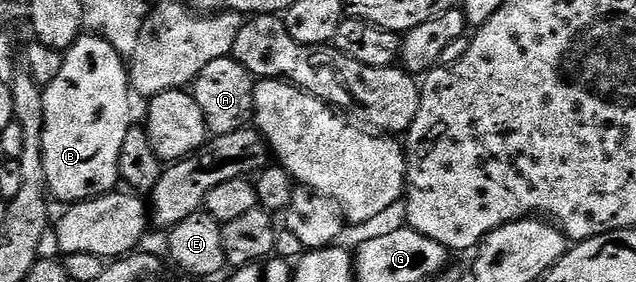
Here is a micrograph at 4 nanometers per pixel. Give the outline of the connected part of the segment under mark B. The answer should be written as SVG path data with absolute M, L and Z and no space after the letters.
M81 35L64 53L62 71L54 83L43 86L44 130L42 131L42 167L46 167L49 194L63 203L89 201L111 193L121 184L120 156L122 139L133 128L132 99L129 86L129 66L106 39L95 35Z

